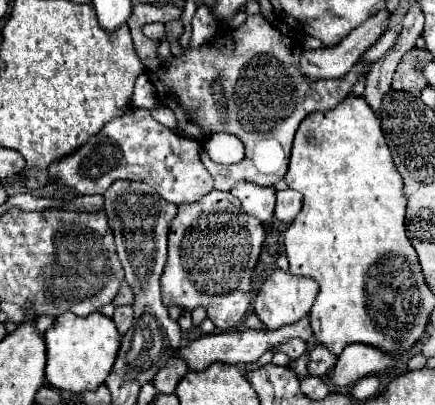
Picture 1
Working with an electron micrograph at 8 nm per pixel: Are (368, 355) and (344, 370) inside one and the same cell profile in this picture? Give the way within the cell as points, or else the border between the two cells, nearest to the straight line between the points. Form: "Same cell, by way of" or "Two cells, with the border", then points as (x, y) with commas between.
Same cell, by way of (358, 362)

